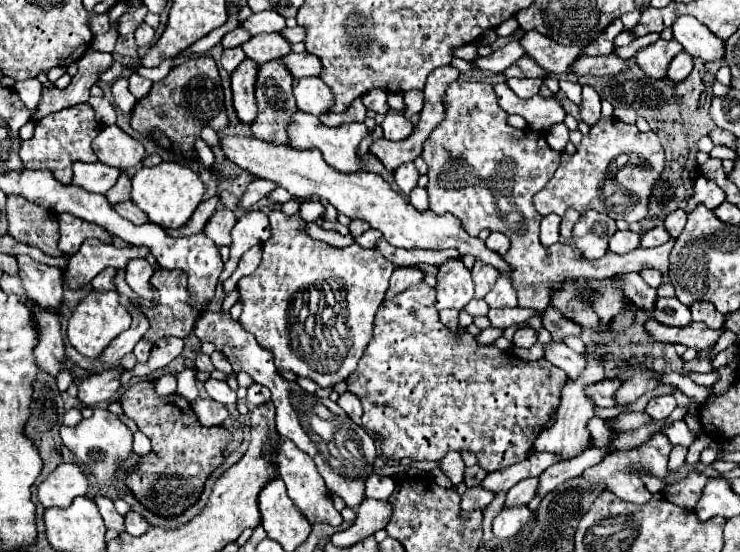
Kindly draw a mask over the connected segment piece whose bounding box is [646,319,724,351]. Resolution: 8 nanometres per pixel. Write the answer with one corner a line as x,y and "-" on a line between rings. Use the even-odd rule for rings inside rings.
654,319
646,321
646,329
648,329
650,337
654,337
656,341
680,343
684,347
694,347
698,351
714,347
716,341
720,339
720,335
724,333
724,329
714,331
702,323
690,323
686,329
670,329
666,325
658,325
658,321
654,321

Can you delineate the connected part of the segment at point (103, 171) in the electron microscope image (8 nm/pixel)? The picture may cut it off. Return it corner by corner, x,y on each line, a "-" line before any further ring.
74,163
74,185
82,189
90,189
92,193
106,193
120,177
120,169
96,163

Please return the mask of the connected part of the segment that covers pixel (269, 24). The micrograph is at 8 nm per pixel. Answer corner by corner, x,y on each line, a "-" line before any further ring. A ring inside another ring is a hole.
262,11
254,13
250,19
242,23
244,29
248,29
252,35
258,33
280,33
286,27
286,19
278,15
276,11

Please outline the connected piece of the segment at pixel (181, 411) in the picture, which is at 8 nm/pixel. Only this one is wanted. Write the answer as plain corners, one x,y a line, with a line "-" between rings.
152,381
128,387
118,401
124,415
152,441
152,451
140,457
134,471
126,475
126,487
152,513
164,519
182,515
200,499
206,479
224,463
224,451
232,441
230,431
224,425
204,427
184,397
176,393
162,397
154,391

